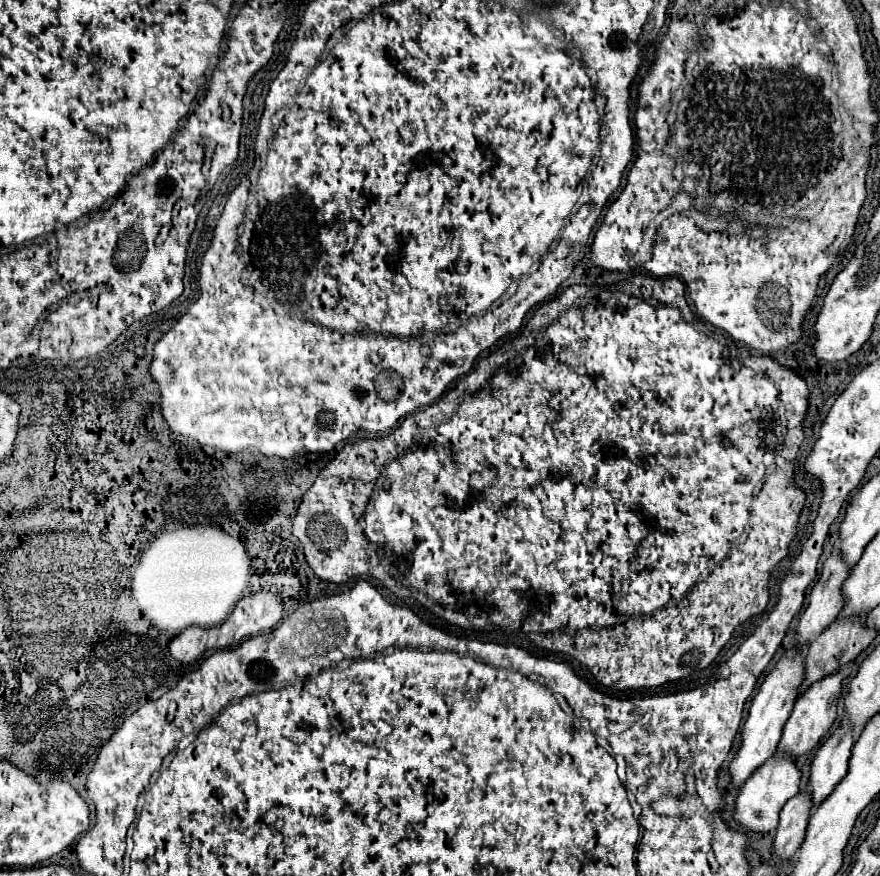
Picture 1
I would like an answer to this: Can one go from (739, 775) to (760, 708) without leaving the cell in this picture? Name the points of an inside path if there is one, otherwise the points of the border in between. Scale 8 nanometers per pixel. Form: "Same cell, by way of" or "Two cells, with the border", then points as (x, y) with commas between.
Same cell, by way of (754, 742)

